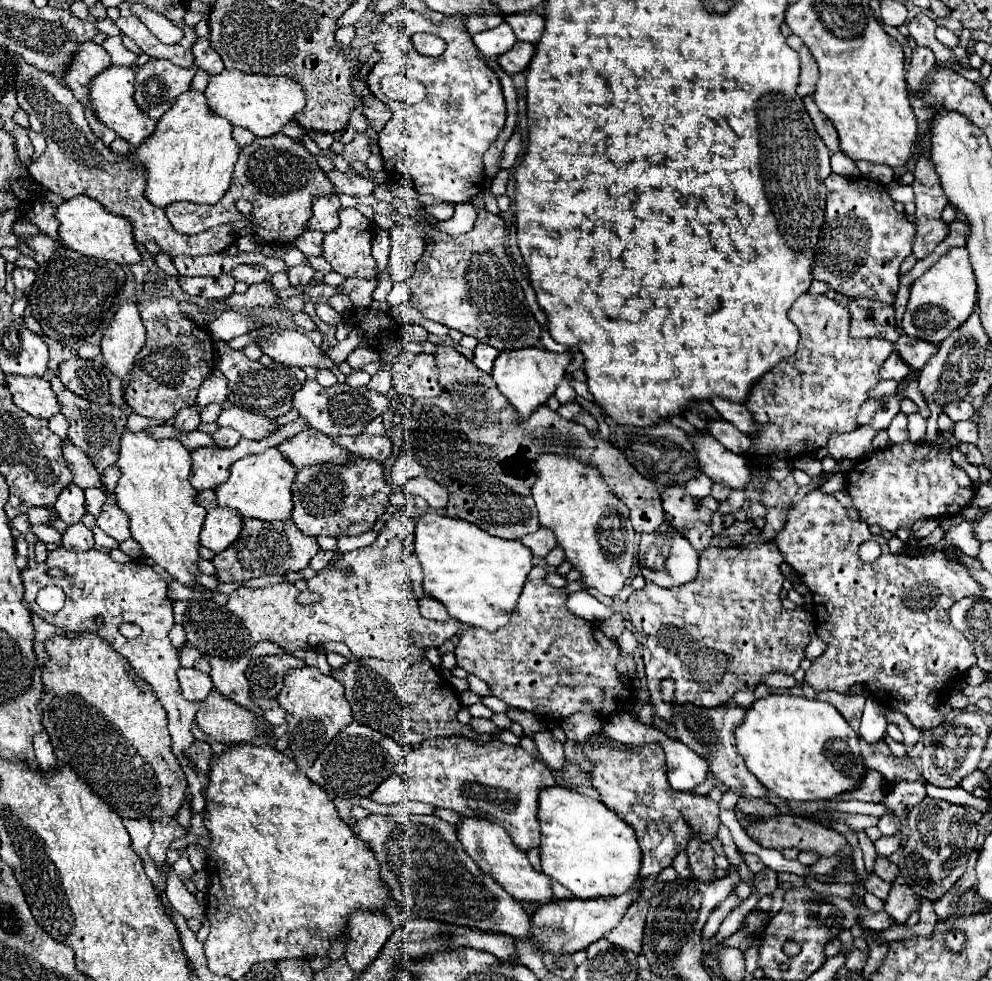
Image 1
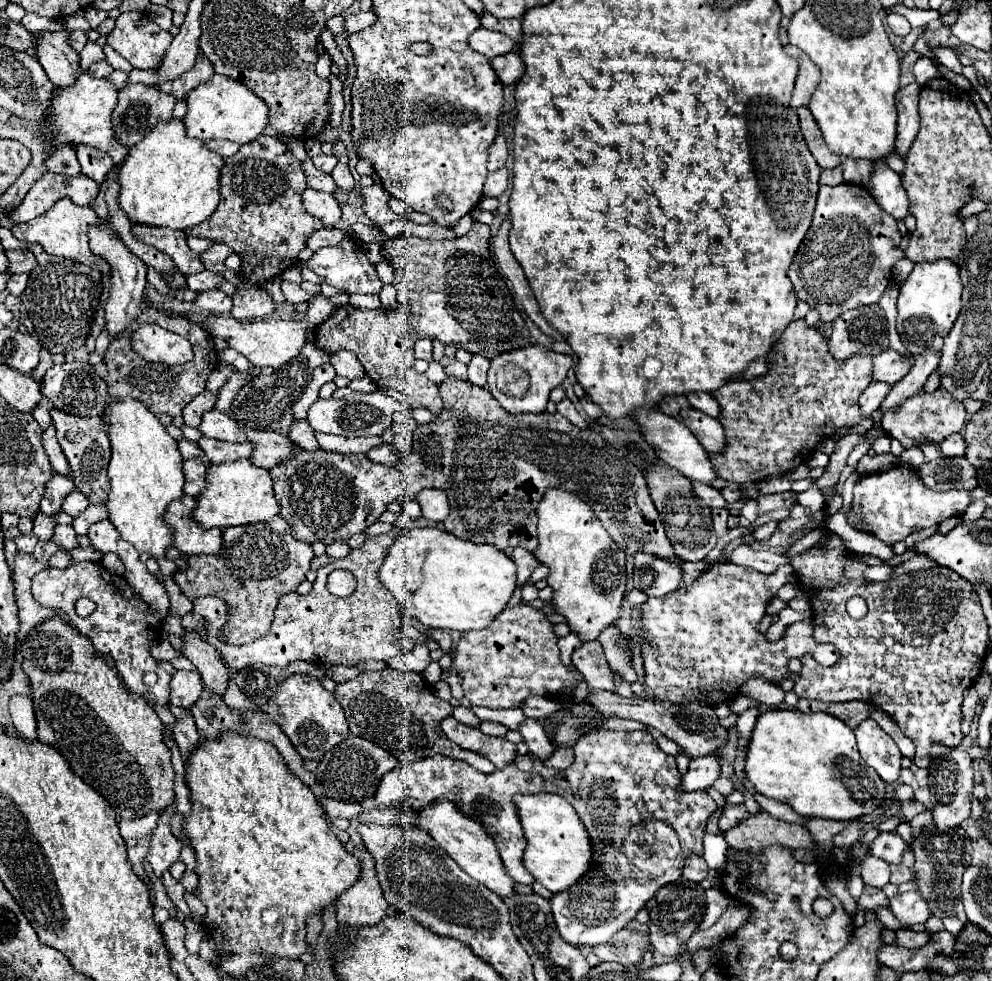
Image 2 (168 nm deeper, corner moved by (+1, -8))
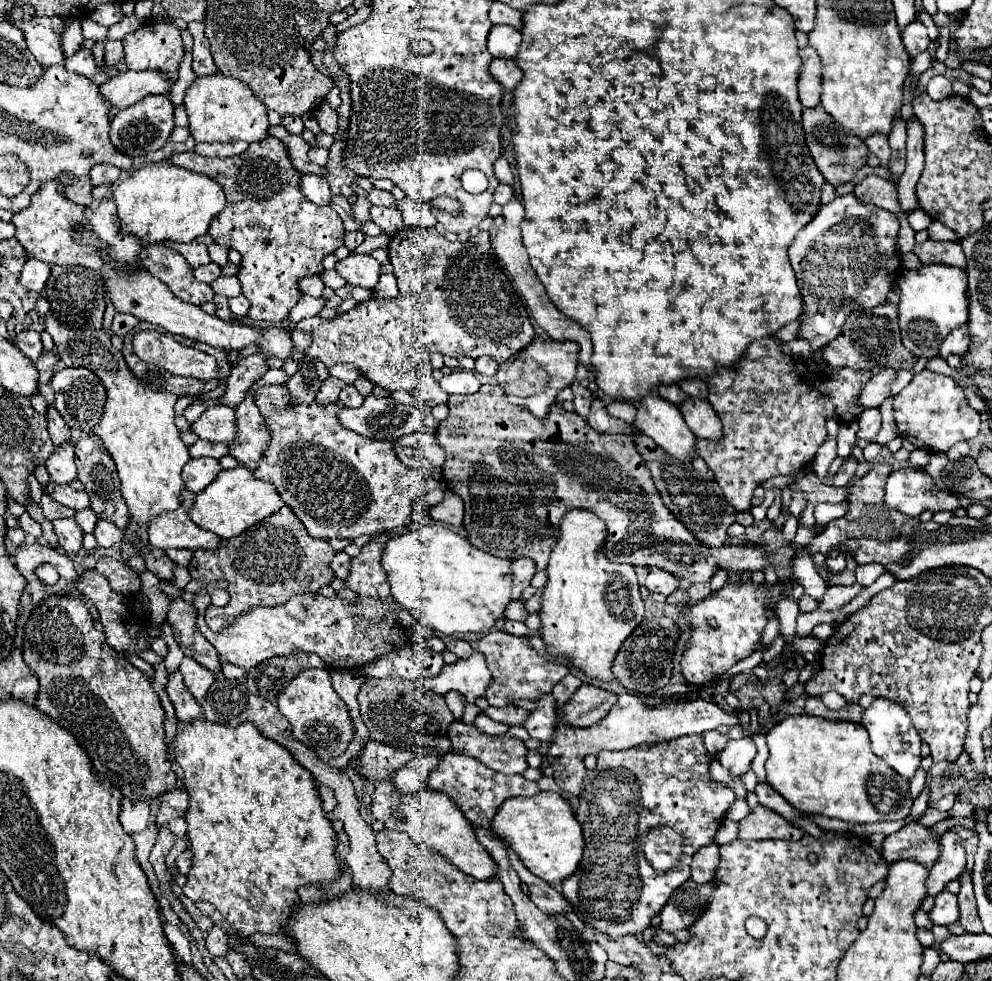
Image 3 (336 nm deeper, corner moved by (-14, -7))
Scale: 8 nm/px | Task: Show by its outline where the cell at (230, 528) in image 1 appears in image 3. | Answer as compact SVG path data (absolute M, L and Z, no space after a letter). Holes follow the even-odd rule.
M182 489L180 493L180 507L176 511L166 511L156 515L148 525L148 541L152 547L158 549L208 549L216 551L220 543L218 535L196 527L190 517L188 509L194 503L194 493Z

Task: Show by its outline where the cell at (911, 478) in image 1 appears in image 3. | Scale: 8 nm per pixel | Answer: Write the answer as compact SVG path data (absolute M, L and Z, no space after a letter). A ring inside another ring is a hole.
M898 469L886 483L886 505L904 515L918 517L924 511L956 511L960 507L954 495L940 491L932 477L920 469Z

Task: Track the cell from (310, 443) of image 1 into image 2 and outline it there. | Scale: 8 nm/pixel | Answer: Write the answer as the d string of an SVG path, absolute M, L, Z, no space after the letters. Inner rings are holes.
M241 426L241 430L247 434L247 438L255 444L253 452L253 462L263 466L263 468L273 468L293 456L295 452L295 442L279 432L267 432L267 430L253 430Z

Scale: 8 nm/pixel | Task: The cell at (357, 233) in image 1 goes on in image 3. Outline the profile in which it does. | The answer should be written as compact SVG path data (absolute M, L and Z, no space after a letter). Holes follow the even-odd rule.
M350 253L346 259L336 263L336 271L346 283L360 285L364 289L374 289L380 277L380 263L370 255Z

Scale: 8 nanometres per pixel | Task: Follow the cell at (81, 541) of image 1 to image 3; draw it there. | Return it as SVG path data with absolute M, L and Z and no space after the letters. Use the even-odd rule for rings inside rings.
M72 517L56 519L56 521L52 521L52 525L54 525L54 533L58 537L60 547L64 547L70 553L76 553L82 547L82 535L84 533Z

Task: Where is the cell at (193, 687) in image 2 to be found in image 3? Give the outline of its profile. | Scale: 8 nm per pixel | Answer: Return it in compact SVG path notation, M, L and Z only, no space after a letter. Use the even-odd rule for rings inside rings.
M184 657L182 663L180 663L180 673L182 673L182 677L184 677L186 689L196 697L198 703L202 703L208 687L214 683L212 671L208 671L206 667L202 667L202 665L200 665L198 661L194 661L192 657Z

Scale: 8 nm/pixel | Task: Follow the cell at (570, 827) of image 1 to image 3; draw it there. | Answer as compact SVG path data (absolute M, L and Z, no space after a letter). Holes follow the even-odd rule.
M540 791L532 797L512 797L498 807L492 819L492 833L502 839L536 877L550 885L560 885L580 863L582 831L572 807L554 791Z

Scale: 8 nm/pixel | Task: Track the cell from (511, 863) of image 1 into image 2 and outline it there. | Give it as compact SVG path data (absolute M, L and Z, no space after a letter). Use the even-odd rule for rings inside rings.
M437 800L437 804L433 808L425 808L419 814L419 820L413 822L413 826L427 830L437 840L437 844L441 844L441 848L445 848L449 852L449 856L453 856L453 860L457 860L457 864L473 880L477 880L479 884L485 884L497 896L507 898L507 896L517 894L513 888L513 878L509 878L509 874L505 872L505 866L501 862L499 850L497 850L491 834L481 824L477 824L469 816L465 816L455 804L449 804L449 800Z

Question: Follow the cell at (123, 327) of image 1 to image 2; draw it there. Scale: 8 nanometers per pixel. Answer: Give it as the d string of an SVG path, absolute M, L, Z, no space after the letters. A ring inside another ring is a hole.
M101 224L99 228L91 228L89 232L89 244L93 246L93 252L103 256L109 264L111 264L111 296L105 304L105 320L107 320L107 334L111 338L119 338L119 334L123 334L141 314L141 302L143 302L143 288L147 284L145 274L147 274L147 266L143 264L143 260L139 260L121 240L115 238L115 232Z

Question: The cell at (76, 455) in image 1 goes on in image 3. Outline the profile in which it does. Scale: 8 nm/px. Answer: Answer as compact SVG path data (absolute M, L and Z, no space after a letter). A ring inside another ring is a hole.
M48 405L46 421L48 421L50 439L54 441L54 445L60 445L60 443L64 443L64 439L70 439L70 427L64 423L64 419L60 417L60 413L52 405Z

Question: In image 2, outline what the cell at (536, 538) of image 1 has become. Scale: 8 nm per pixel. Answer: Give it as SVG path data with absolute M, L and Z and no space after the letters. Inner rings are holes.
M513 548L511 556L515 560L515 564L519 566L519 574L517 574L517 584L525 584L525 580L529 580L529 576L533 574L533 570L539 566L539 560L535 558L533 552L525 550L525 548Z

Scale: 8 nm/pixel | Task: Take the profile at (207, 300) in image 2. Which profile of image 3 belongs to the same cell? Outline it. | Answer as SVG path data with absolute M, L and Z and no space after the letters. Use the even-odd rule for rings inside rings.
M238 295L238 297L228 299L228 307L230 307L230 311L232 311L234 315L244 317L244 315L248 313L248 309L250 309L250 301L248 301L244 295Z

